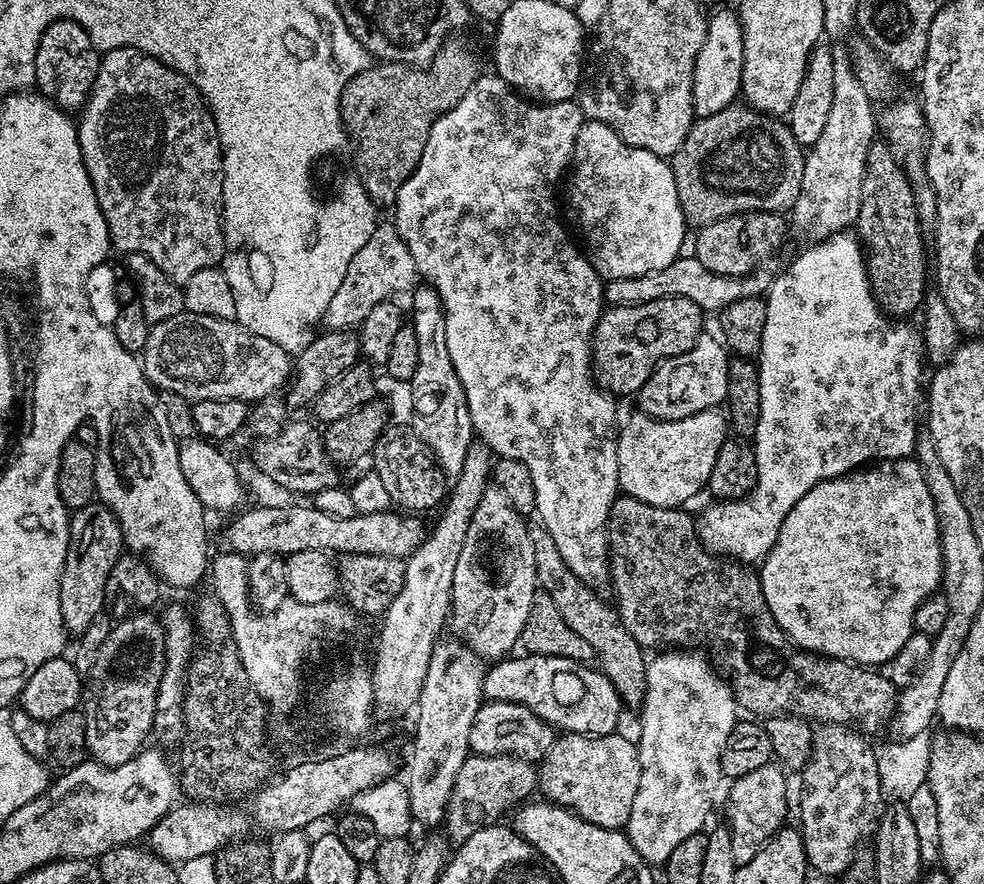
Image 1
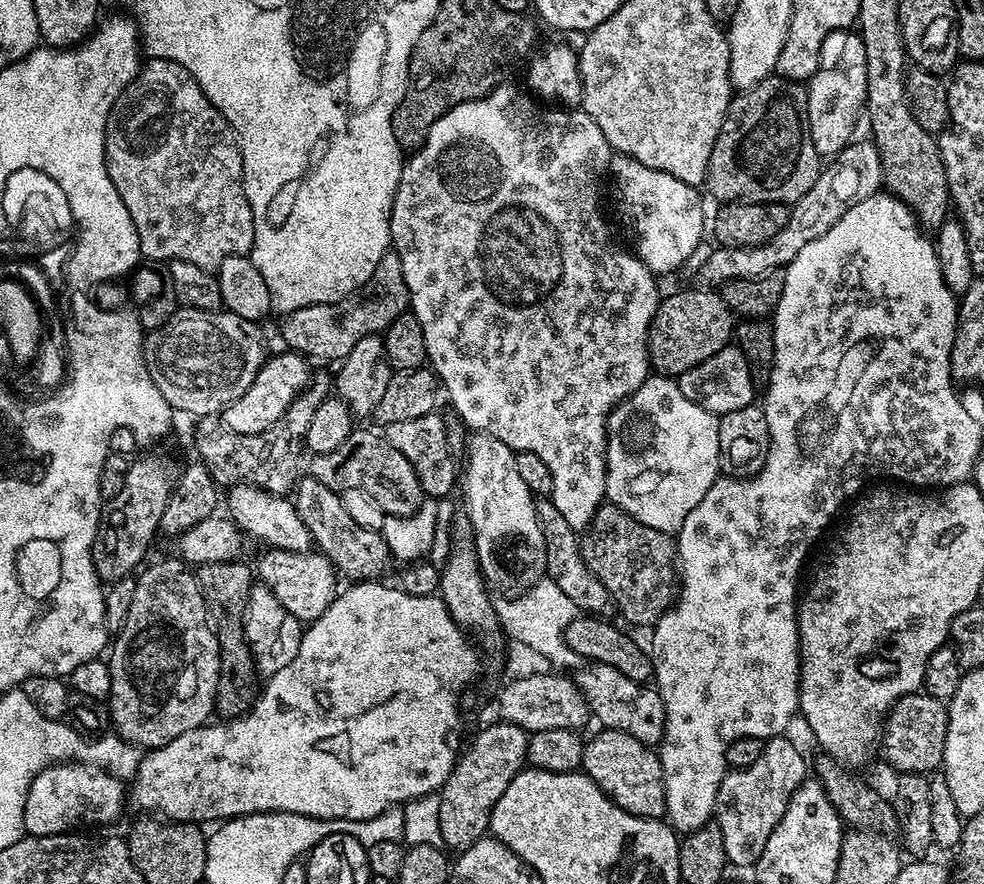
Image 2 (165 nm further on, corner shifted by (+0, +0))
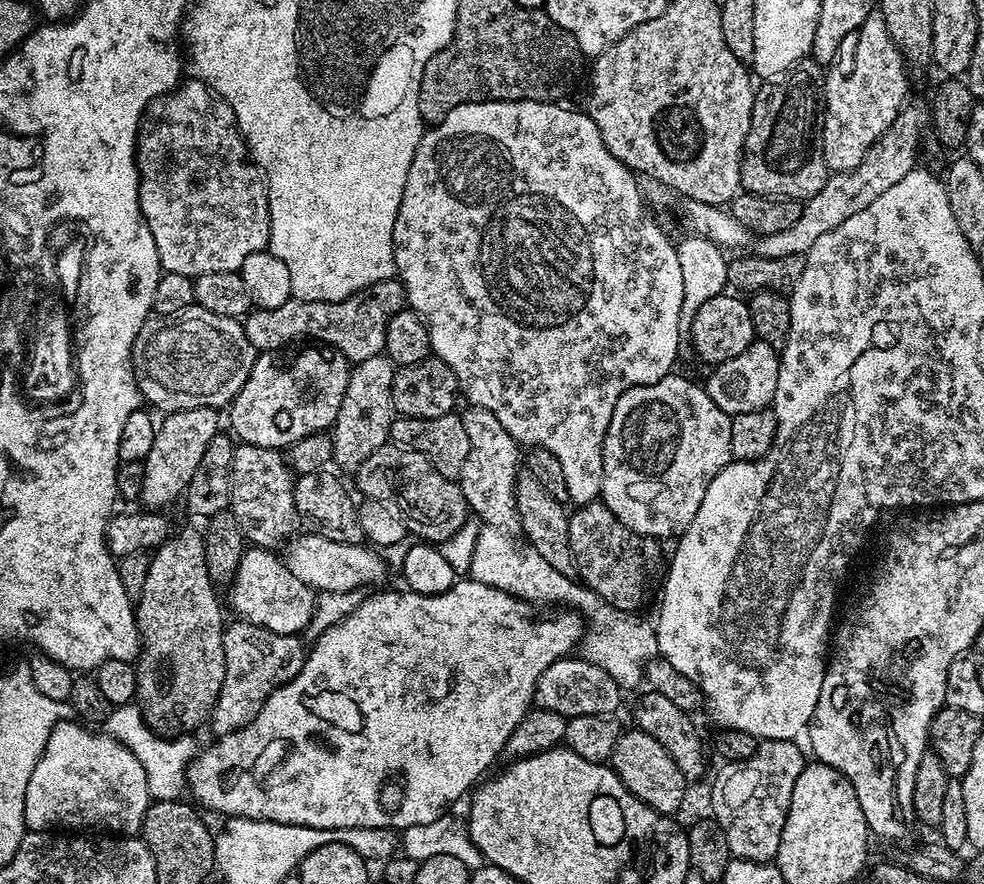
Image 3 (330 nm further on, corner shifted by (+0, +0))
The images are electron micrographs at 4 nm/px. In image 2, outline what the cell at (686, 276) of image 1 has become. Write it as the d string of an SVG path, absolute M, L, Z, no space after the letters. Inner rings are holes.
M868 138L859 140L839 152L829 163L832 165L829 168L827 165L821 171L814 186L810 186L804 197L791 205L786 226L782 226L782 230L778 230L772 240L767 244L759 244L757 248L716 246L700 268L701 278L709 280L712 283L709 285L723 286L728 280L749 280L783 269L806 247L806 242L814 242L814 238L826 234L826 230L830 230L830 226L834 226L834 222L838 222L838 218L842 218L842 214L846 214L850 206L881 191L880 155L876 145Z

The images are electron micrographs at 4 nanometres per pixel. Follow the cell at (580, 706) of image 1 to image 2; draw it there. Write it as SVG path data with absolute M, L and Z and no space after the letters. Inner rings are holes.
M593 663L581 667L575 673L574 681L587 704L587 711L593 717L596 715L605 729L630 734L645 746L661 743L664 736L664 704L660 701L659 692L640 692L641 685L637 681L626 678L626 674L608 664Z

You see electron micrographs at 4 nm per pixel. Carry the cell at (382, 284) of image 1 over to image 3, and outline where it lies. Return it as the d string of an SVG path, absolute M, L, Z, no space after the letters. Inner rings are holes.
M396 278L372 284L353 296L334 302L310 302L293 298L277 308L261 308L249 312L242 320L243 339L249 349L276 350L289 342L296 342L299 336L309 336L312 339L309 341L335 349L345 361L359 362L379 356L385 351L387 322L405 304L404 285Z

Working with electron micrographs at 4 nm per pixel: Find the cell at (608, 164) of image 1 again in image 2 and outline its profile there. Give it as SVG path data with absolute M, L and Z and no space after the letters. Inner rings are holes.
M613 155L612 172L620 187L620 196L629 204L628 228L636 239L635 255L653 272L672 272L696 252L704 236L704 208L693 185L682 182L662 170L642 166L629 156Z

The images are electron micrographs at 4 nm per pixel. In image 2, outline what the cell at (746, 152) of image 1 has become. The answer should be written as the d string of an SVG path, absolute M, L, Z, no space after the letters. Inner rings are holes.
M773 74L753 88L733 95L708 163L706 188L712 191L714 199L719 202L791 206L804 197L810 186L814 186L821 171L822 158L816 153L808 129L808 89L803 83L785 80L783 76Z

